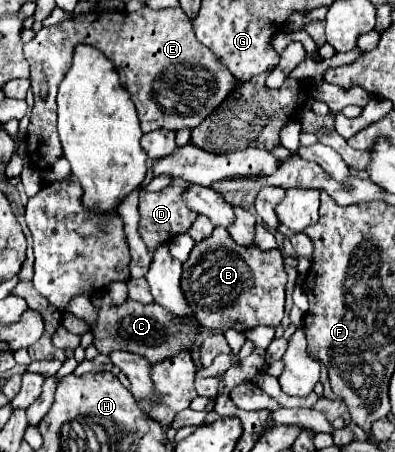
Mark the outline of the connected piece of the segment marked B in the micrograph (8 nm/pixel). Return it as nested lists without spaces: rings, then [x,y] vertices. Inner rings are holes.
[[[216,227],[210,239],[204,239],[194,247],[190,259],[184,263],[182,273],[182,291],[190,307],[194,307],[198,323],[210,331],[220,333],[228,329],[248,331],[258,325],[278,327],[284,315],[284,287],[286,287],[286,269],[282,253],[278,249],[262,251],[258,247],[238,247],[224,227]]]

